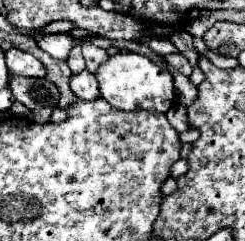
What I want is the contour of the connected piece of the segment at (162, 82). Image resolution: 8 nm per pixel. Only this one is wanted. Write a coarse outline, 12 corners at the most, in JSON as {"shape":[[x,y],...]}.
{"shape":[[109,56],[101,96],[115,110],[167,112],[173,76],[147,56]]}

